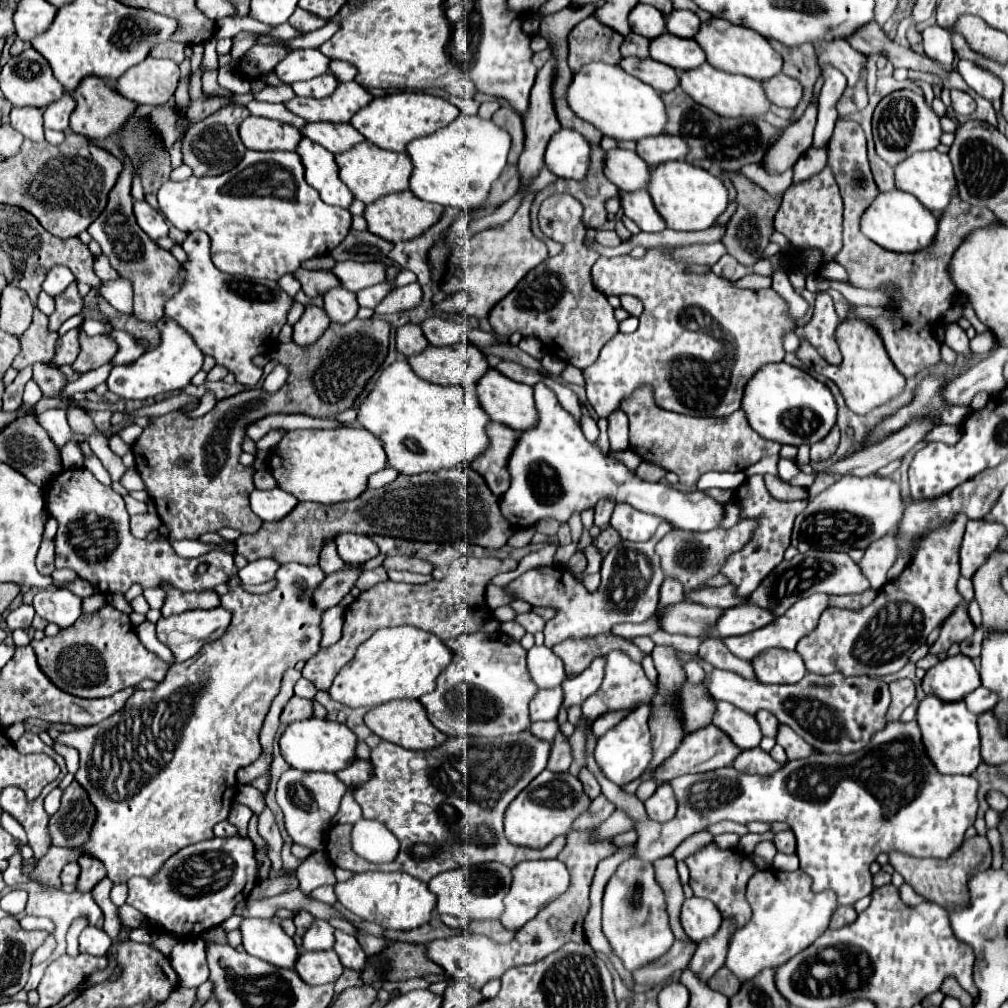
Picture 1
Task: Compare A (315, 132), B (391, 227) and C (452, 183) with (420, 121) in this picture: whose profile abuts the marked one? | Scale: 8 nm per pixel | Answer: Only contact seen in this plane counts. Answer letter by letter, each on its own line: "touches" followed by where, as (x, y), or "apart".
A: touches (358, 130)
B: apart
C: touches (429, 133)

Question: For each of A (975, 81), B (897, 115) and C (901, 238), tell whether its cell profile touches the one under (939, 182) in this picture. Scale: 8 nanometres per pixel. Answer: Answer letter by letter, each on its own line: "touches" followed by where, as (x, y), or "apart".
A: apart
B: touches (913, 153)
C: touches (915, 197)

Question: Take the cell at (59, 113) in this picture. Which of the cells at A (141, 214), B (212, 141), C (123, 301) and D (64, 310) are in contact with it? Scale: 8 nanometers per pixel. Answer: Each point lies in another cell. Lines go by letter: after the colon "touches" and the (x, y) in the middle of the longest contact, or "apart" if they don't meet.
A: apart
B: apart
C: apart
D: apart

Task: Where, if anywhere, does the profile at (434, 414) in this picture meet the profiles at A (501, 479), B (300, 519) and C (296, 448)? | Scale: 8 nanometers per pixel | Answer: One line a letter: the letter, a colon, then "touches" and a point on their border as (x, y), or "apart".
A: touches (488, 446)
B: touches (430, 472)
C: touches (376, 437)

